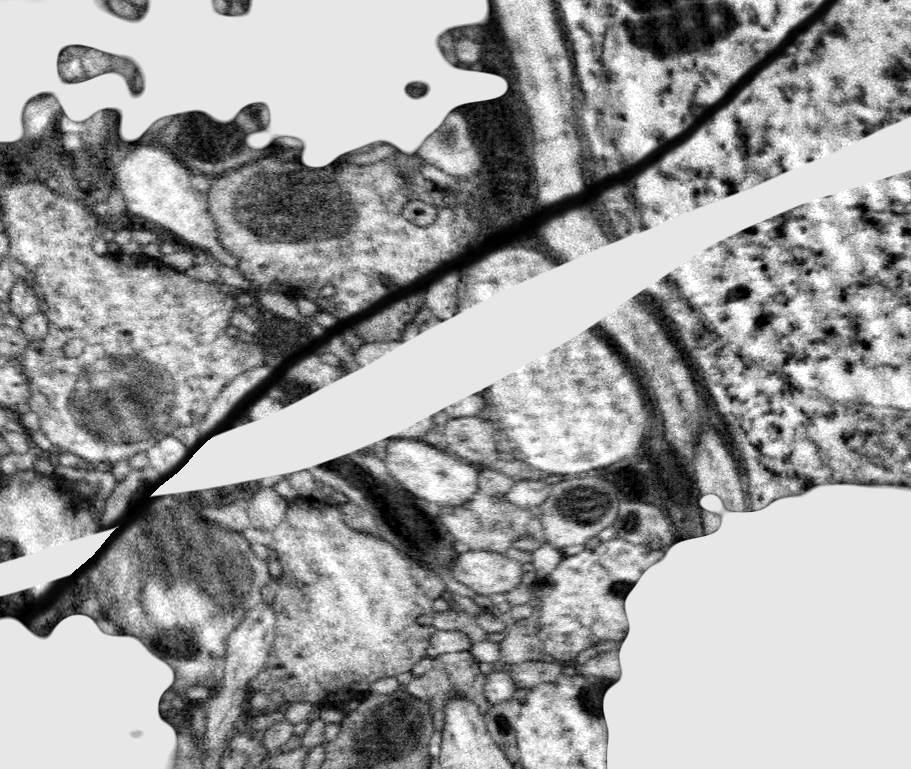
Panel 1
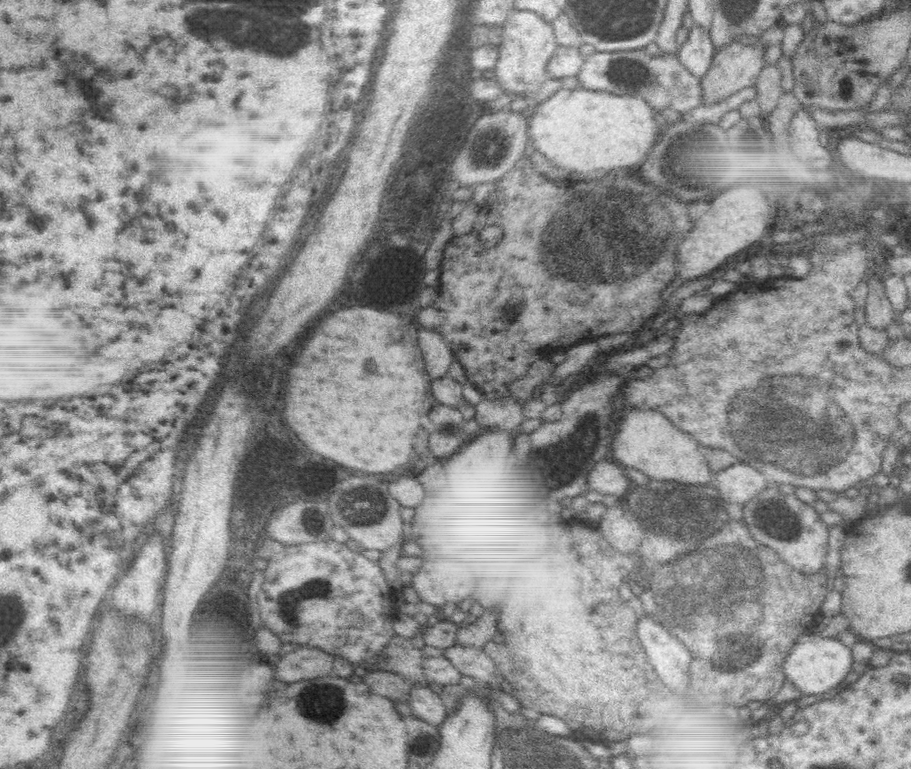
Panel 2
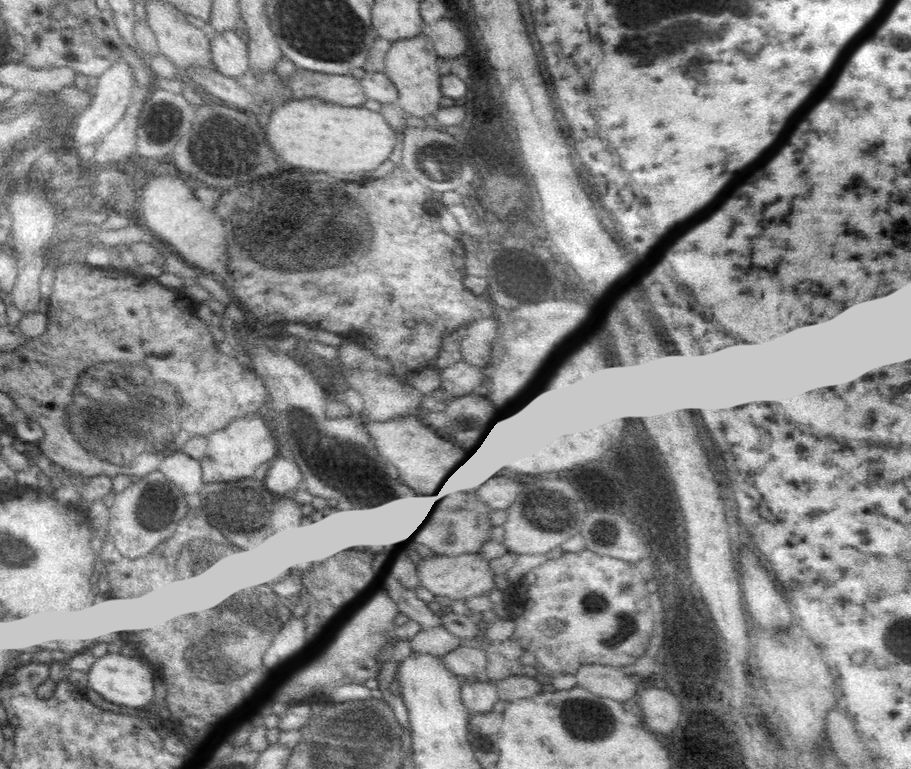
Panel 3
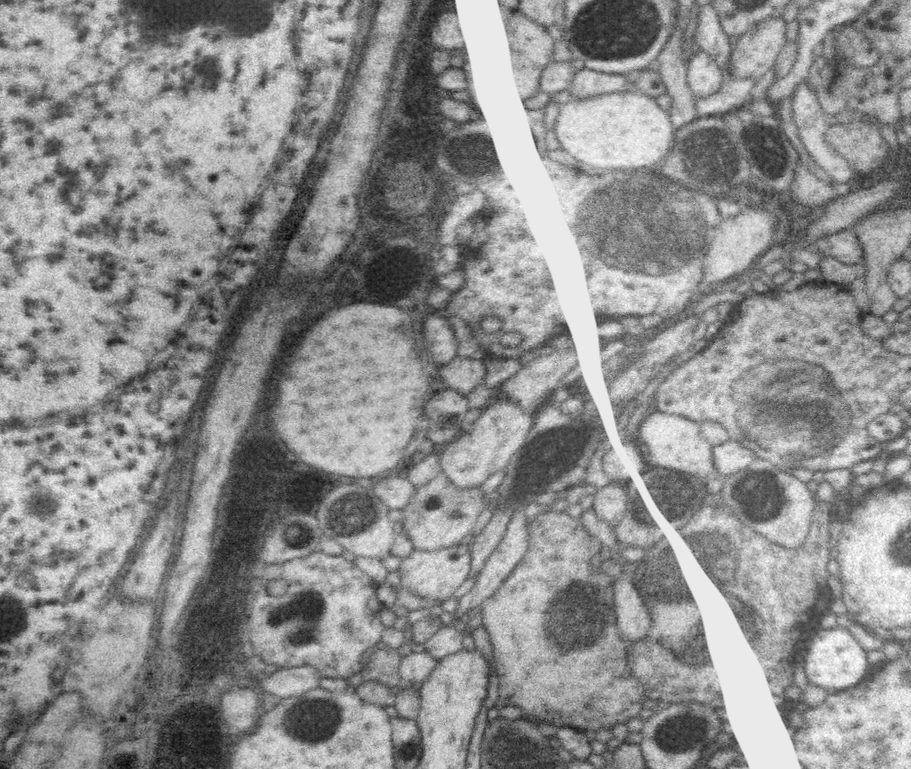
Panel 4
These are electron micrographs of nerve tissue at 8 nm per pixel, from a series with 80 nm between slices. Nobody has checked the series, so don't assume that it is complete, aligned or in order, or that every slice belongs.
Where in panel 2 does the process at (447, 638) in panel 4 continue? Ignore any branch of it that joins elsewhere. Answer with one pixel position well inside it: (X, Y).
(476, 663)

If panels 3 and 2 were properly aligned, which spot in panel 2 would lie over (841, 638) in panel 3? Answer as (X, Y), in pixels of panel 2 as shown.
(73, 601)

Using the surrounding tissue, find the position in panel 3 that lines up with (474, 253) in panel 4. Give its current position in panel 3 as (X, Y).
(447, 255)

